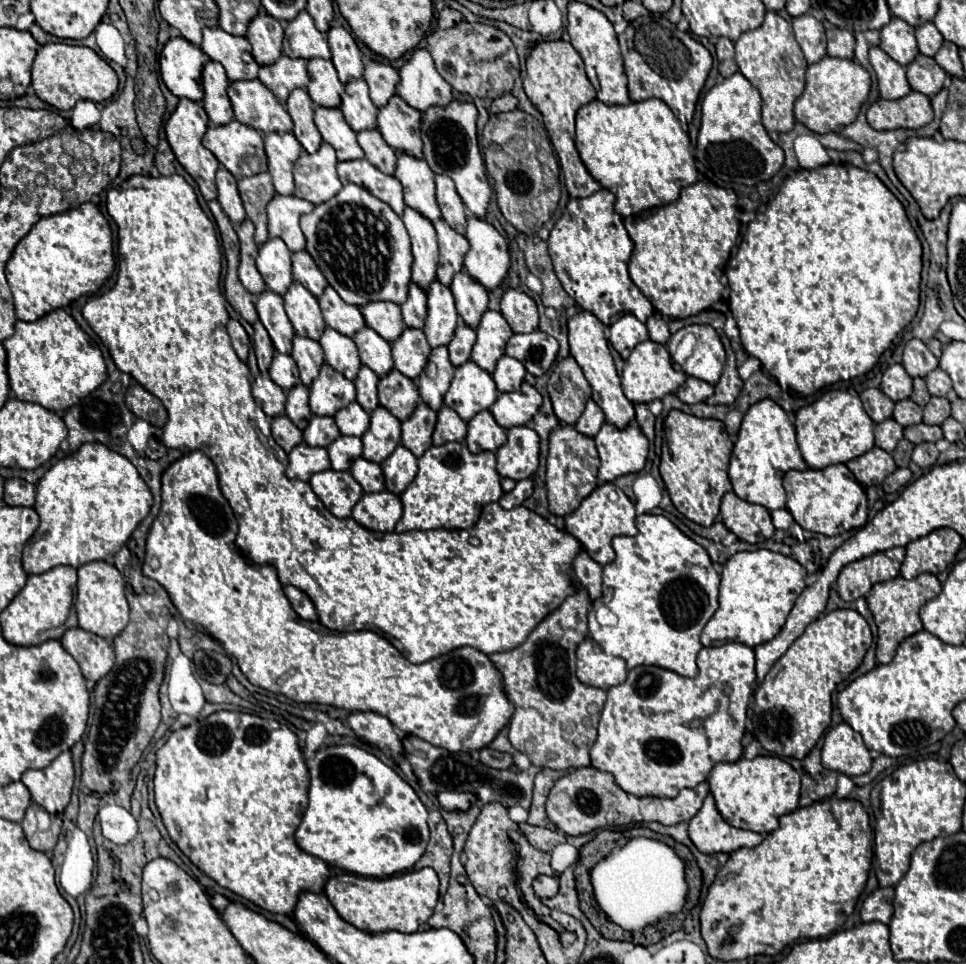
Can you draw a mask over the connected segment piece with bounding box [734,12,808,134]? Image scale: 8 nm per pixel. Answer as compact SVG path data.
M766 12L766 20L760 28L742 32L734 42L736 46L736 64L740 72L756 86L762 94L762 124L768 134L788 132L794 126L794 102L804 92L804 72L806 60L794 38L792 26L778 14Z

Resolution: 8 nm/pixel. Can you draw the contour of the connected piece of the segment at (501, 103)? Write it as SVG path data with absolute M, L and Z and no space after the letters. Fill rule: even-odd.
M504 94L504 96L500 96L500 98L496 98L496 100L492 102L490 112L492 112L492 114L510 112L510 110L514 110L516 106L518 106L518 100L516 100L512 94Z

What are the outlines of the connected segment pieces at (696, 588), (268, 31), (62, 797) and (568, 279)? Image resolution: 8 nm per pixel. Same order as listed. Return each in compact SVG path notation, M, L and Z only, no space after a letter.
M638 514L636 528L636 536L616 536L612 540L616 558L604 566L602 598L594 602L594 610L588 612L588 634L600 644L606 654L624 658L628 668L654 664L692 678L698 674L696 654L702 648L700 632L718 608L720 576L716 574L708 552L692 538L688 538L666 516Z
M268 14L256 16L248 24L246 38L252 44L252 56L260 66L274 64L280 58L282 42L284 42L284 28L272 16Z
M62 752L50 766L42 770L28 770L22 782L32 794L32 800L48 810L50 814L62 814L70 802L70 792L74 784L72 754Z
M606 188L588 198L572 198L548 238L554 272L564 290L580 308L598 316L606 326L622 314L634 314L640 322L646 322L654 314L650 300L628 276L628 260L634 244L624 228L622 216L614 210L614 202L614 194Z

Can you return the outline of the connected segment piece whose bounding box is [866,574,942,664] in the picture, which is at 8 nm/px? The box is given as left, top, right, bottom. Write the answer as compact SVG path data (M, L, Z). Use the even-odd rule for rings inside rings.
M920 574L912 580L906 580L902 576L896 576L888 582L880 582L880 584L874 584L870 594L866 596L866 602L868 602L868 608L876 620L876 626L878 628L878 638L876 643L876 659L880 664L888 664L894 654L896 654L896 648L902 640L906 640L908 636L916 634L922 630L922 622L920 622L920 616L918 616L918 610L932 598L936 598L940 594L942 586L938 582L938 578L934 574Z

